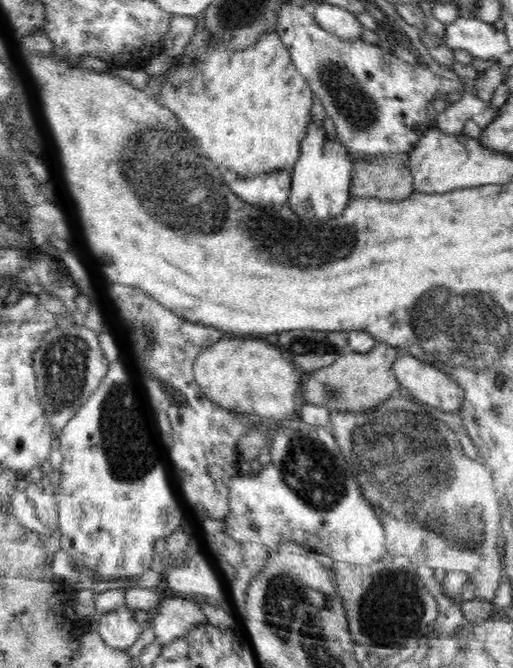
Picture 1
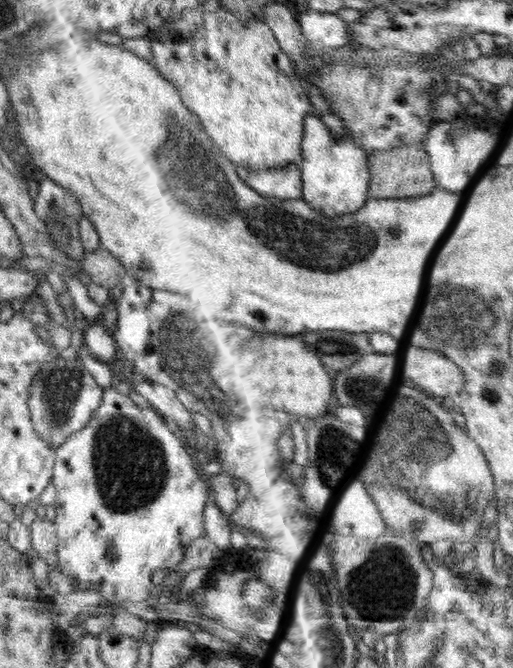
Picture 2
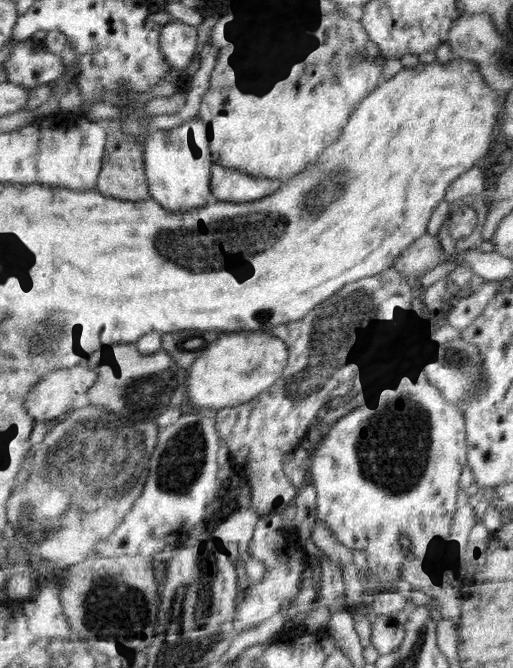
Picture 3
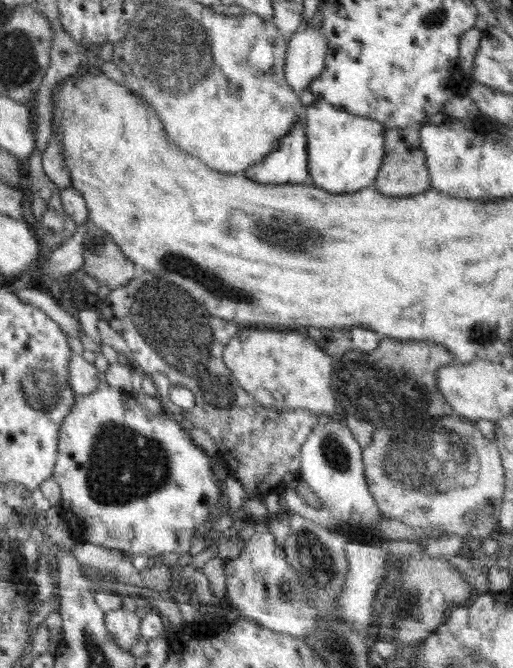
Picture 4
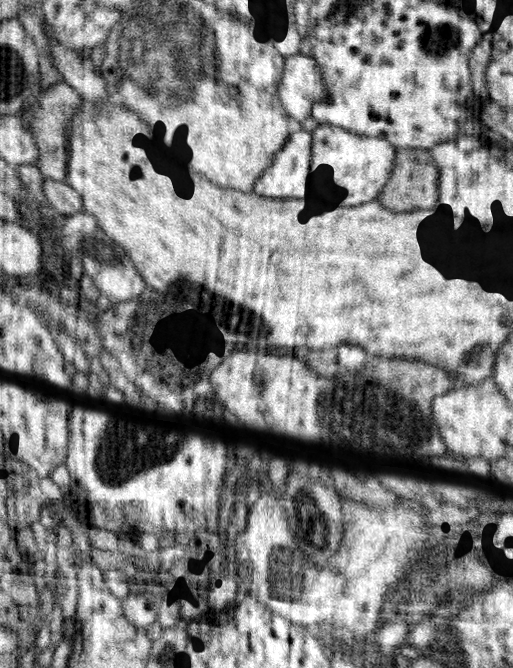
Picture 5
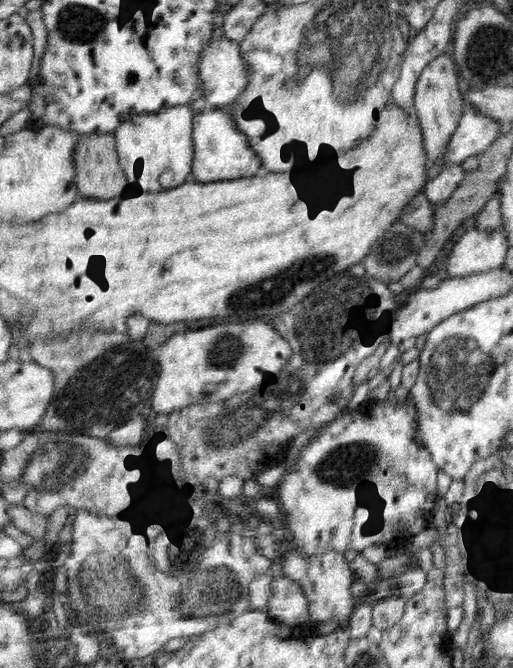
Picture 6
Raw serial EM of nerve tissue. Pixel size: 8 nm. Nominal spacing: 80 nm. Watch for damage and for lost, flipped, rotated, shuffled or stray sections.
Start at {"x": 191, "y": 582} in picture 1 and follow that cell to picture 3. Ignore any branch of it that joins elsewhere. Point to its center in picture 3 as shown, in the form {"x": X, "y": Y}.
{"x": 284, "y": 564}

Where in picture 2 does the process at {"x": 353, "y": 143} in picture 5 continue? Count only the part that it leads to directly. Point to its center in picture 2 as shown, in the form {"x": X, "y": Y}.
{"x": 336, "y": 180}

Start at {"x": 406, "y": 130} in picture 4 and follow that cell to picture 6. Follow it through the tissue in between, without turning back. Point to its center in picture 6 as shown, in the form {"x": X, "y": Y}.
{"x": 97, "y": 174}

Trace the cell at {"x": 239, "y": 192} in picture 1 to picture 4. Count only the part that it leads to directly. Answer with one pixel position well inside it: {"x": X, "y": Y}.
{"x": 290, "y": 164}

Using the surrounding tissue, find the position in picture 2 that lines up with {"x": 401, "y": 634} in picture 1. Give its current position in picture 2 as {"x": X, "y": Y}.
{"x": 397, "y": 606}

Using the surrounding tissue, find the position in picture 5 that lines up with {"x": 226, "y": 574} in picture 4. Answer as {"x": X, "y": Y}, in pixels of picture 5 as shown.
{"x": 229, "y": 552}

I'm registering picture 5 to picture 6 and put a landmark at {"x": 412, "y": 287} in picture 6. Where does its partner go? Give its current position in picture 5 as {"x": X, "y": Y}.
{"x": 93, "y": 300}

